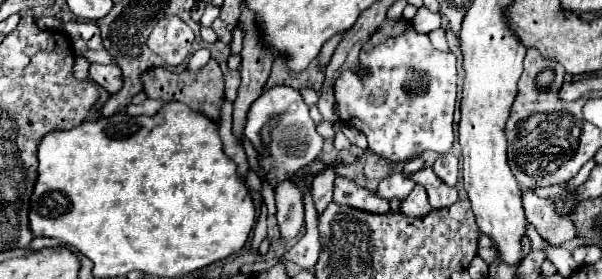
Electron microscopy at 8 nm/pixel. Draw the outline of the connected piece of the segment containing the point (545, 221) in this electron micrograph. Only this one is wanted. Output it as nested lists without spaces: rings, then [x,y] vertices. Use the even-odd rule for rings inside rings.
[[[523,189],[523,209],[529,223],[535,225],[539,235],[551,245],[561,245],[575,237],[575,225],[567,217],[559,217],[549,201],[537,197],[531,189]]]

